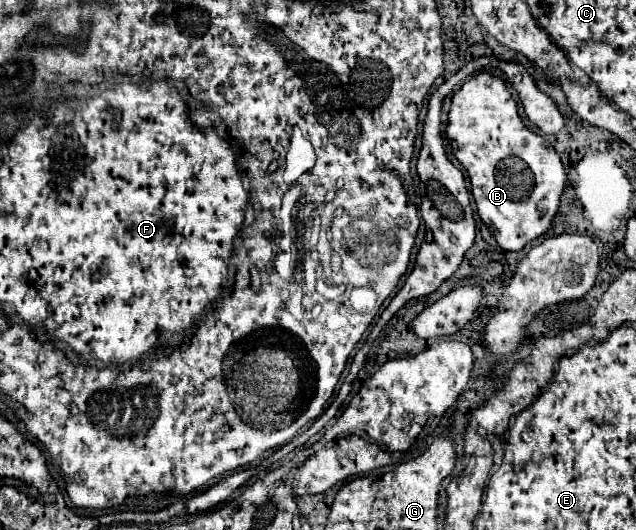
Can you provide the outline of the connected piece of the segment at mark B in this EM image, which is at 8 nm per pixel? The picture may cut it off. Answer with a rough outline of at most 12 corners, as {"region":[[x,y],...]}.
{"region":[[502,76],[454,90],[446,136],[478,214],[518,252],[550,230],[566,170]]}

